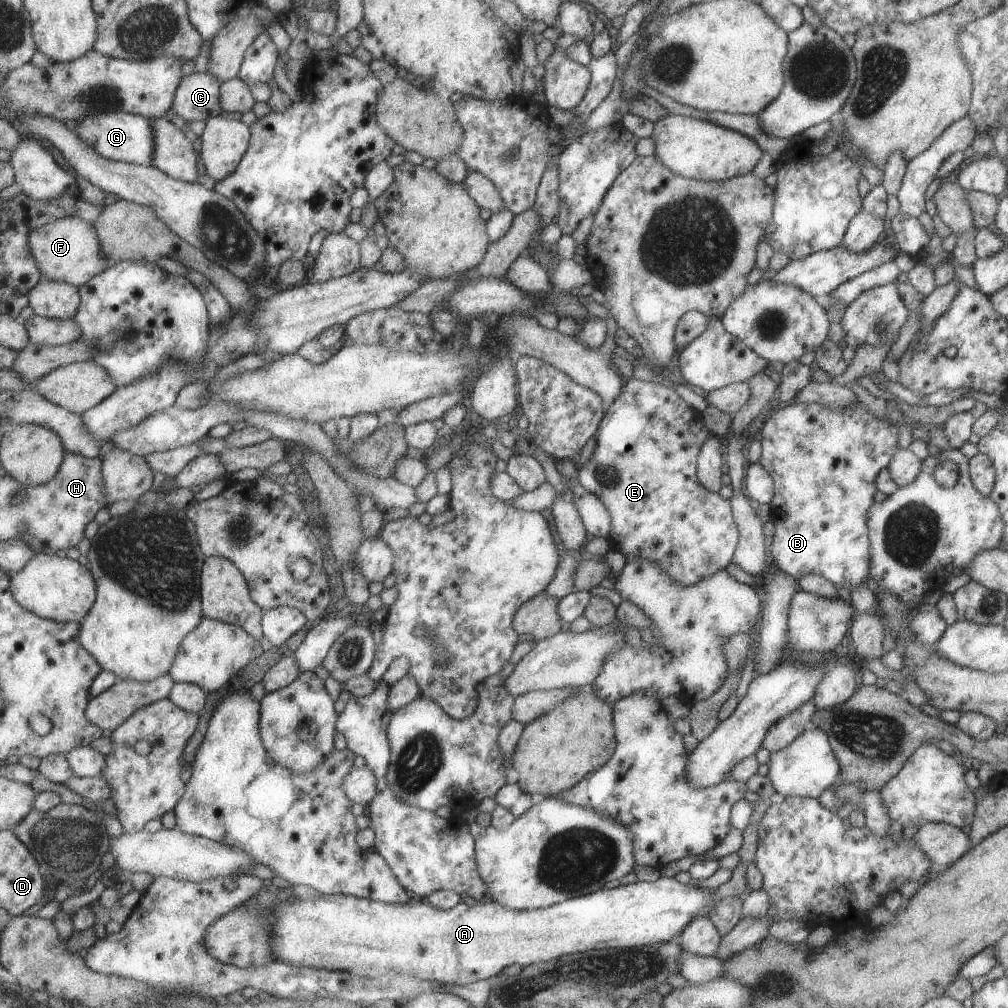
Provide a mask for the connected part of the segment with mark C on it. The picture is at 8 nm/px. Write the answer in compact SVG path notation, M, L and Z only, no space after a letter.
M208 70L183 78L172 107L174 112L189 123L199 120L207 123L222 116L222 84Z

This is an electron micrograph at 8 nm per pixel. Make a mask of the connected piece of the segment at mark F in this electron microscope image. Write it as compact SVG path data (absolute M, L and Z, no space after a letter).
M79 216L66 217L39 226L29 236L29 248L33 252L33 258L37 260L39 270L43 273L43 279L67 282L79 288L117 264L103 254L93 222L86 222Z

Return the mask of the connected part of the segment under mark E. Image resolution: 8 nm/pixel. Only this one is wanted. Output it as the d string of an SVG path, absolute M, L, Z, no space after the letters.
M631 378L623 385L623 390L619 392L619 396L611 402L611 406L607 408L606 415L603 416L602 422L599 424L598 431L595 432L595 448L593 454L589 456L589 460L581 466L578 475L578 481L587 492L599 498L599 502L605 506L607 514L610 518L610 532L608 537L609 549L619 551L623 556L633 556L633 558L643 558L643 560L651 560L659 566L661 572L665 572L675 584L681 586L691 586L703 578L709 578L711 574L719 572L731 563L731 558L737 548L739 540L739 532L735 522L733 521L732 510L729 500L723 500L717 492L709 492L699 484L696 474L697 454L701 444L707 440L707 430L703 422L699 418L699 413L690 408L676 394L674 390L657 384L656 381L645 381Z

